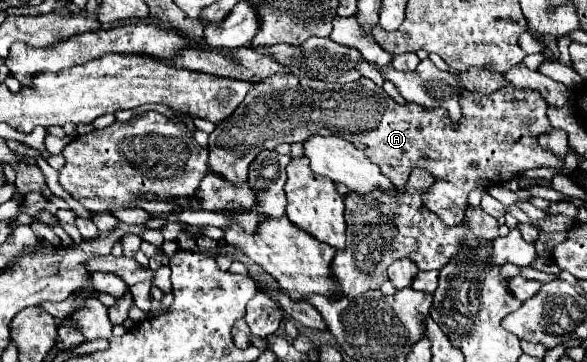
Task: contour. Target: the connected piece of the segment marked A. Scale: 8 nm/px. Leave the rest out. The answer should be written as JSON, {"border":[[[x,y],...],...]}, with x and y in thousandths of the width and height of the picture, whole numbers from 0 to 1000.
{"border":[[[463,207],[450,224],[433,229],[422,251],[419,273],[405,301],[354,378],[354,461],[361,478],[371,478],[378,494],[405,511],[422,494],[422,461],[433,434],[446,412],[470,412],[480,395],[514,395],[521,378],[535,367],[572,373],[596,395],[620,395],[624,434],[630,450],[647,461],[647,478],[664,494],[675,517],[692,517],[695,483],[702,467],[726,467],[743,489],[739,517],[719,539],[722,572],[743,588],[760,622],[787,616],[790,583],[797,572],[797,533],[807,522],[831,522],[842,511],[859,511],[862,500],[882,494],[899,467],[937,461],[947,467],[951,483],[961,483],[961,439],[947,434],[940,417],[923,412],[917,401],[917,378],[937,367],[937,334],[930,323],[930,279],[917,251],[886,246],[876,235],[852,240],[848,251],[825,262],[790,249],[784,257],[782,287],[789,304],[787,329],[773,340],[760,301],[722,301],[716,290],[695,285],[678,290],[664,273],[651,240],[637,240],[637,229],[624,213],[603,229],[555,229],[528,213],[501,213],[501,207]]]}

